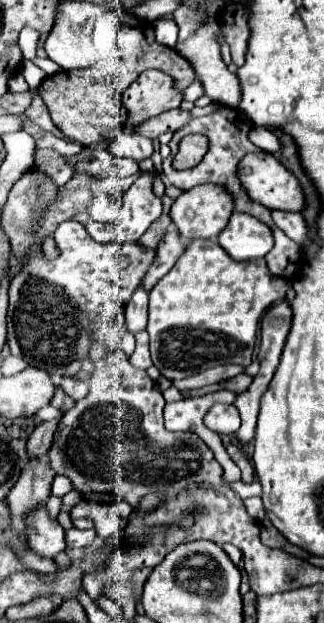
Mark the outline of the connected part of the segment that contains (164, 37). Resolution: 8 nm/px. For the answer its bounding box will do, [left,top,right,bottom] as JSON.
[154,18,178,48]

